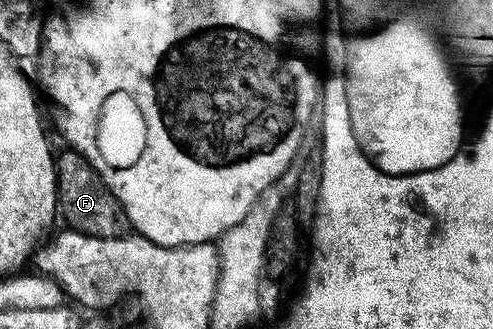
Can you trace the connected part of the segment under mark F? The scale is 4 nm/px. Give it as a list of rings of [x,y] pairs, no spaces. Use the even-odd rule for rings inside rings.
[[[65,147],[65,150],[55,157],[57,167],[57,207],[60,220],[65,220],[64,224],[83,236],[102,237],[104,240],[112,237],[123,237],[130,232],[131,226],[127,211],[119,203],[116,195],[109,190],[109,186],[91,167],[91,163],[82,153],[77,152],[72,147]]]

